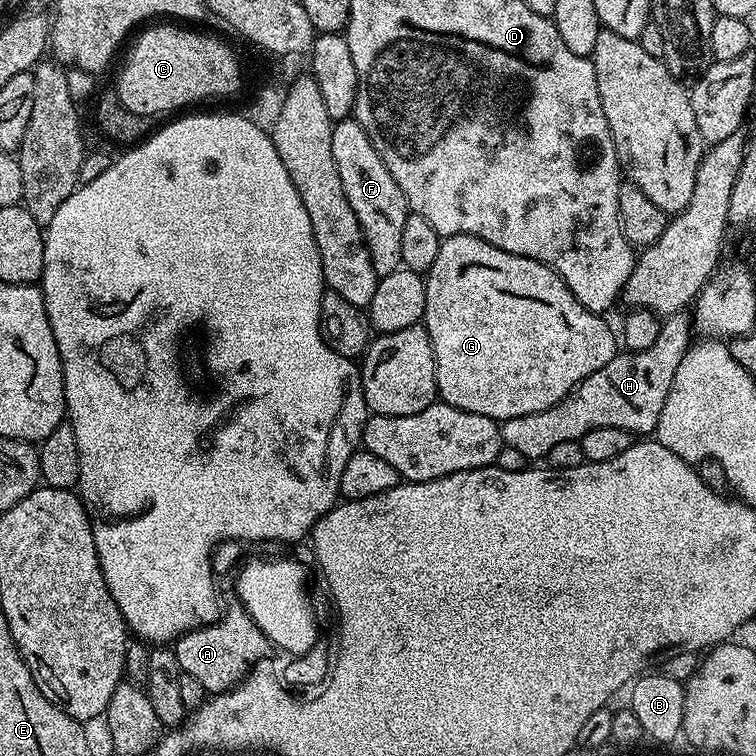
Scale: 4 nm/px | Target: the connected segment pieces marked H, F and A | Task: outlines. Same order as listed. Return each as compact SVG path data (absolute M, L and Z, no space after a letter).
M687 311L663 317L654 346L637 352L621 351L621 356L613 355L602 370L594 370L590 378L581 380L577 388L554 406L538 410L538 414L522 414L522 418L503 421L500 424L503 447L520 451L529 462L540 462L556 443L581 440L590 430L598 430L598 426L618 426L618 430L633 434L655 433L662 406L666 406L666 394L670 394L670 382L674 382L674 374L693 343L692 318Z
M354 118L333 123L332 149L334 166L338 166L338 175L342 177L342 190L346 190L346 202L350 202L358 217L358 226L362 226L377 277L398 270L402 266L402 226L406 226L410 209L398 182L394 182L394 174L386 170L386 162L382 162L366 130Z
M237 598L230 600L229 604L227 601L223 605L218 621L205 628L184 633L174 644L181 673L196 678L208 694L229 692L247 676L252 666L265 659L269 655L268 650L270 651L266 634L255 624L243 602Z

